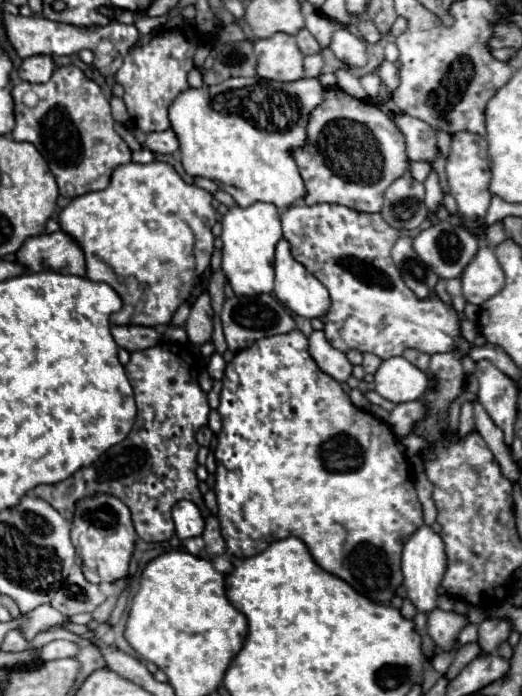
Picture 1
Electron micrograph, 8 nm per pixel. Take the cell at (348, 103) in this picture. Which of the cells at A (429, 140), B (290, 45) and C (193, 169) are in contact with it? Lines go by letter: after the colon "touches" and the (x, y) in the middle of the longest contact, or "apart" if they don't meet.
A: touches (404, 141)
B: apart
C: touches (303, 144)

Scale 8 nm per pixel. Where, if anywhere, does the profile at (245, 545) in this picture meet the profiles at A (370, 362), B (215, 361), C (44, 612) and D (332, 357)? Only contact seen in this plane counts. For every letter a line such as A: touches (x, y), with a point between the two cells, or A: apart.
A: apart
B: touches (224, 370)
C: apart
D: touches (319, 366)

